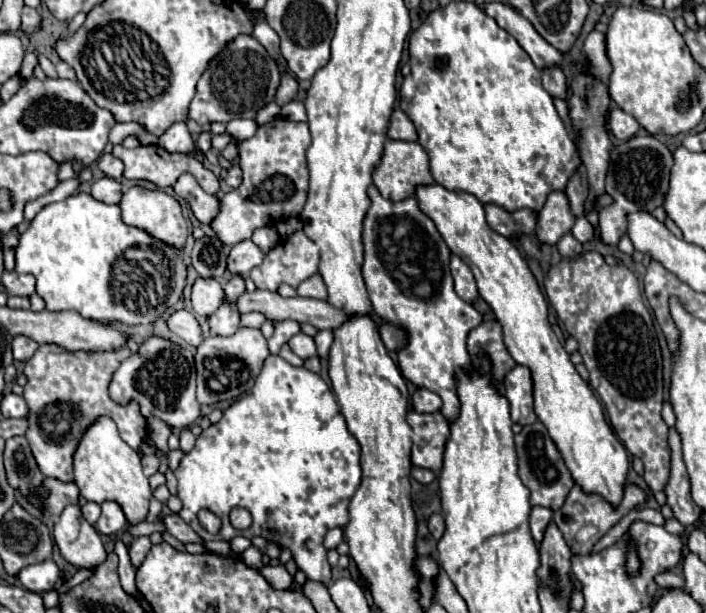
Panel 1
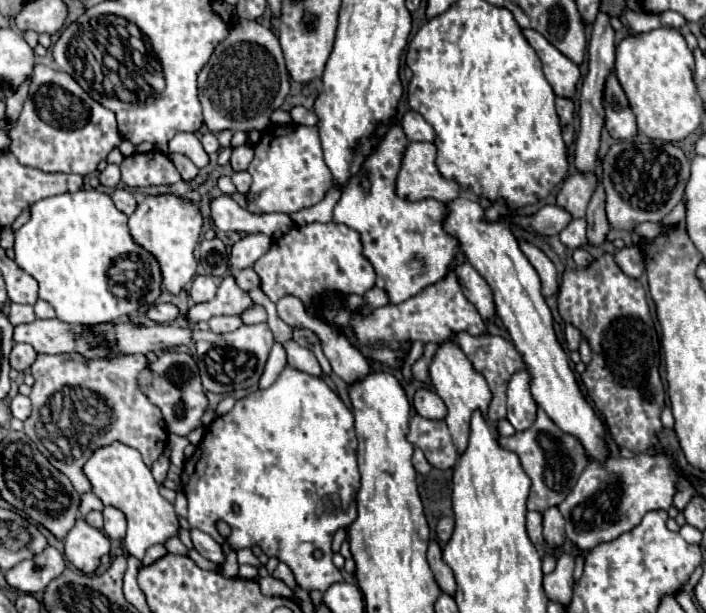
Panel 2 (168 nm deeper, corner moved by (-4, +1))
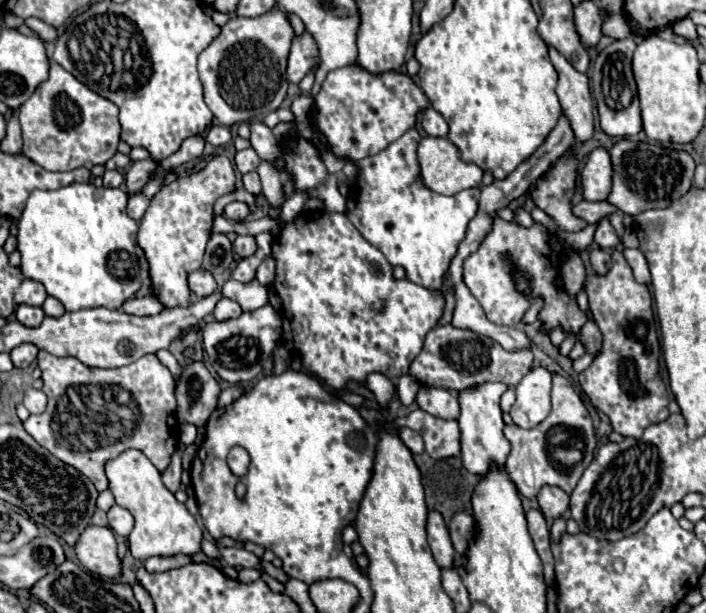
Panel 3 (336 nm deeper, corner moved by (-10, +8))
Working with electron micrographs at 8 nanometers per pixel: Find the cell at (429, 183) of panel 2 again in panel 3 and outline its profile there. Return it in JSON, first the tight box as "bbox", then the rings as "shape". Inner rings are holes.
{"bbox":[418,137,484,195],"shape":[[[424,137],[418,145],[418,161],[424,185],[442,195],[478,187],[484,175],[474,163],[464,163],[458,147],[444,137]]]}

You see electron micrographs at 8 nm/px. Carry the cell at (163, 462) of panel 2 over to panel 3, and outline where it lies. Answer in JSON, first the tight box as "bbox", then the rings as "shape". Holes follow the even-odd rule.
{"bbox":[162,443,184,493],"shape":[[[180,443],[178,449],[176,449],[176,453],[172,455],[172,463],[170,463],[170,467],[162,473],[162,481],[164,481],[164,485],[168,487],[168,491],[172,491],[172,493],[176,493],[176,491],[180,489],[180,473],[182,473],[180,455],[182,455],[182,451],[184,451],[184,445]]]}

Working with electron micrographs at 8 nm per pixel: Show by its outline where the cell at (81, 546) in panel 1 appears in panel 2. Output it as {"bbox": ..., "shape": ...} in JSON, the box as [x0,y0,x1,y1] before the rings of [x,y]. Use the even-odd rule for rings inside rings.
{"bbox":[64,518,110,574],"shape":[[[76,518],[74,528],[64,538],[64,554],[66,558],[82,572],[90,574],[98,568],[100,558],[110,554],[110,540],[108,536],[92,528],[84,518]]]}

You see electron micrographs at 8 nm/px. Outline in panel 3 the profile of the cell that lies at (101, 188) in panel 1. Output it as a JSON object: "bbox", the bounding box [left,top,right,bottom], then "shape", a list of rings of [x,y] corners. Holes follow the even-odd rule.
{"bbox":[128,193,150,221],"shape":[[[142,193],[132,195],[132,197],[128,199],[128,215],[130,215],[134,221],[140,221],[140,219],[144,217],[146,209],[148,209],[148,203],[150,203],[150,201],[148,201]]]}

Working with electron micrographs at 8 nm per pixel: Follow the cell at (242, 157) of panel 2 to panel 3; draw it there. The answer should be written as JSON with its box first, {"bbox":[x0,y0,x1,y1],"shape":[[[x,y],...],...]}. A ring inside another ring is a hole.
{"bbox":[236,147,260,175],"shape":[[[250,147],[250,149],[244,149],[244,151],[238,151],[236,153],[236,167],[238,171],[244,175],[248,171],[254,171],[258,165],[260,165],[260,157],[256,155],[256,151]]]}

